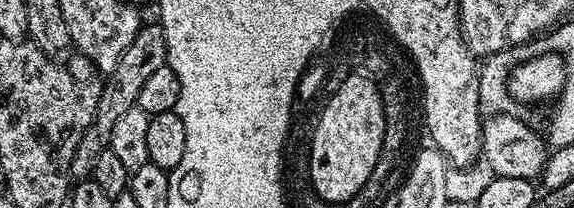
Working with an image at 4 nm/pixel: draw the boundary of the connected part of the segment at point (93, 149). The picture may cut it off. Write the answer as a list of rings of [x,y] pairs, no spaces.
[[[158,24],[140,25],[137,36],[133,36],[133,44],[129,44],[129,48],[125,48],[125,52],[121,52],[121,60],[117,60],[113,72],[106,75],[101,100],[97,100],[97,112],[93,116],[93,124],[89,124],[89,128],[85,128],[81,140],[77,140],[77,152],[73,152],[71,161],[71,173],[76,179],[90,179],[97,156],[101,152],[105,152],[111,145],[113,124],[117,124],[118,118],[136,105],[137,95],[141,93],[145,79],[154,70],[165,65],[167,65],[167,45],[162,26]]]

